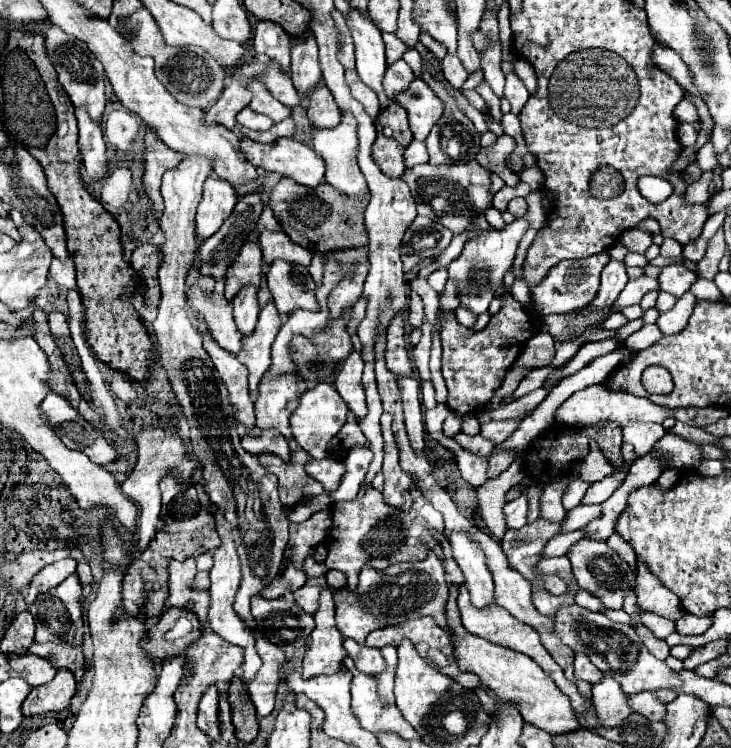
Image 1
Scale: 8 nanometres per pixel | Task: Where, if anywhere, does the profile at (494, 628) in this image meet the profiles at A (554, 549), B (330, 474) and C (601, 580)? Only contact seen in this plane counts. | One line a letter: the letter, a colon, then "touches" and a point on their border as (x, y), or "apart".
A: apart
B: apart
C: apart

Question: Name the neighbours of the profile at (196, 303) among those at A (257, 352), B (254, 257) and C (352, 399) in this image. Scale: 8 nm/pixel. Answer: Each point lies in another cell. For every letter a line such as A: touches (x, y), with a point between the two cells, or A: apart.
A: touches (242, 345)
B: touches (224, 295)
C: apart

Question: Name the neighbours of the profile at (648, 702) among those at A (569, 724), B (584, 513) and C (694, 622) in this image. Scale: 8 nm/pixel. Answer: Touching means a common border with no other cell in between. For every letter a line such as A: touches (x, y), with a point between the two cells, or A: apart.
A: apart
B: apart
C: apart

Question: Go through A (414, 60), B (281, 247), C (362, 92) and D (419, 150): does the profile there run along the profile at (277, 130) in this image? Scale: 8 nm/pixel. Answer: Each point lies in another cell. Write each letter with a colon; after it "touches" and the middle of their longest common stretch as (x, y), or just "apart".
A: apart
B: apart
C: apart
D: apart

